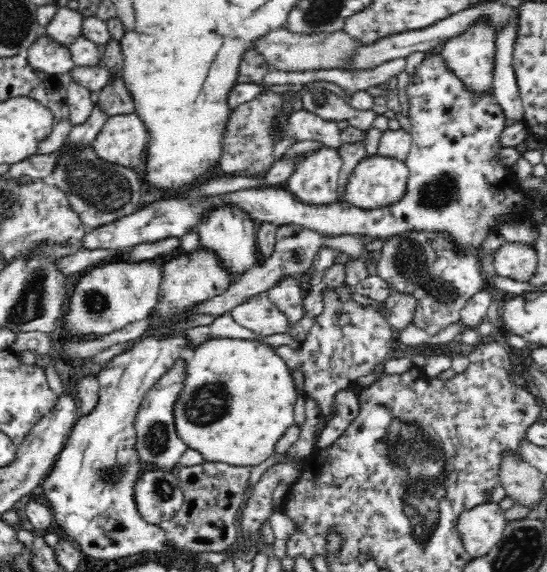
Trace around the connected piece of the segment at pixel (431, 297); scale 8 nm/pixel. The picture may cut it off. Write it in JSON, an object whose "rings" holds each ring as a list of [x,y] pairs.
{"rings":[[[407,233],[385,240],[377,271],[393,289],[401,294],[409,293],[419,300],[414,324],[432,336],[457,323],[467,303],[488,287],[480,260],[478,250],[453,247],[444,235]]]}

